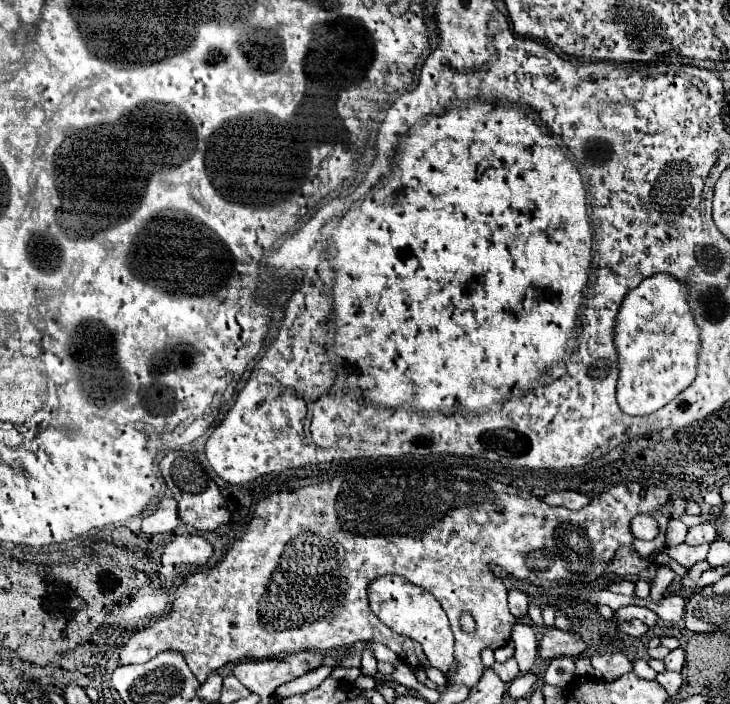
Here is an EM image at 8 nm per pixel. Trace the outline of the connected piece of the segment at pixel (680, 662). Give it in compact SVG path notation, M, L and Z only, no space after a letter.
M681 647L676 648L676 650L672 650L666 658L664 658L664 664L666 664L666 670L676 670L676 672L680 672L682 670L682 666L684 666L685 662L685 652Z

